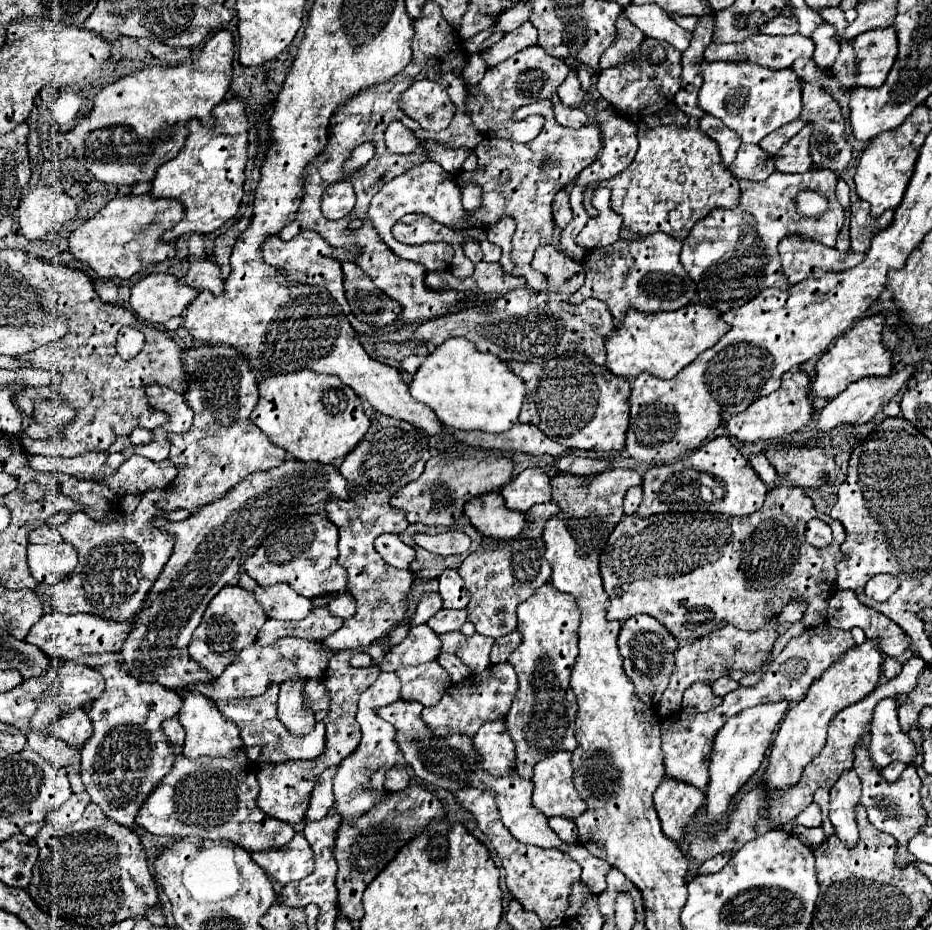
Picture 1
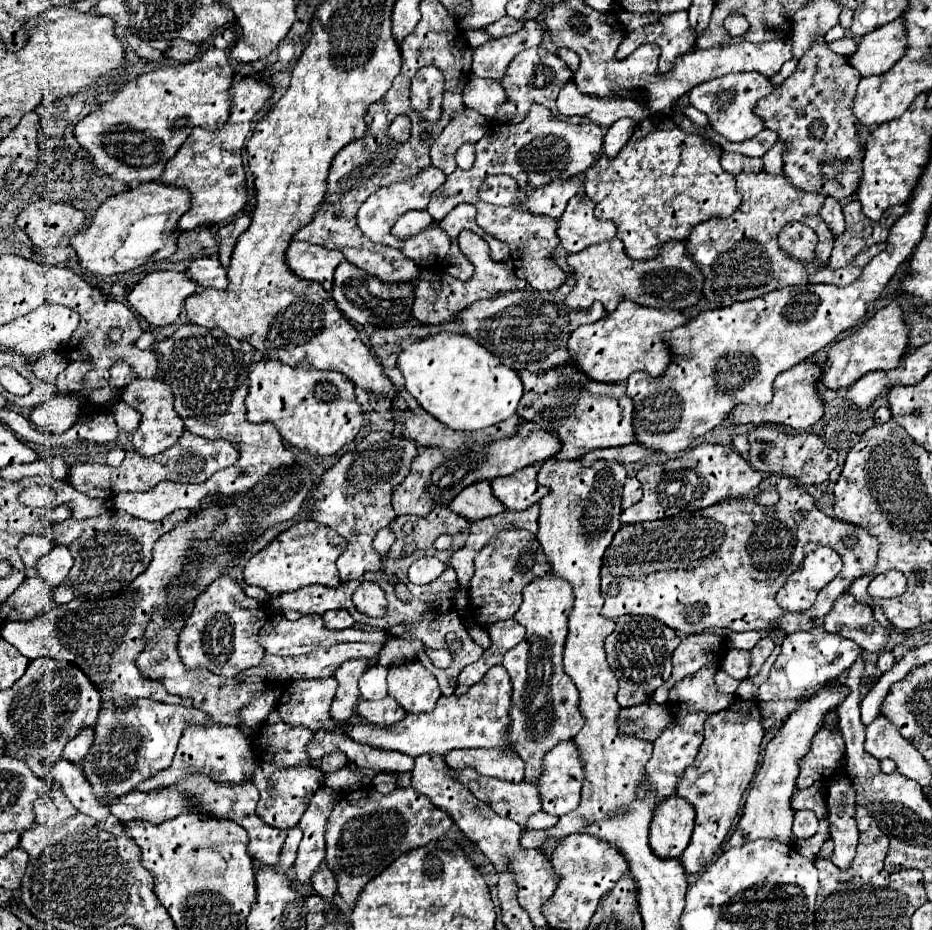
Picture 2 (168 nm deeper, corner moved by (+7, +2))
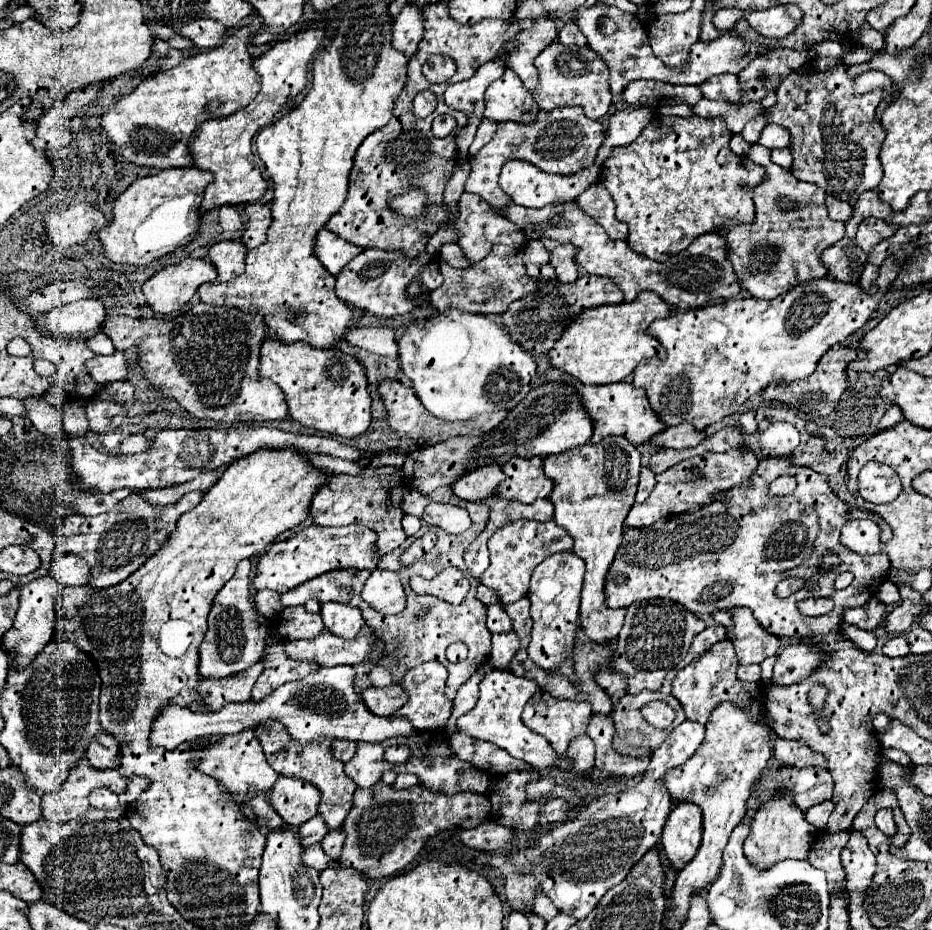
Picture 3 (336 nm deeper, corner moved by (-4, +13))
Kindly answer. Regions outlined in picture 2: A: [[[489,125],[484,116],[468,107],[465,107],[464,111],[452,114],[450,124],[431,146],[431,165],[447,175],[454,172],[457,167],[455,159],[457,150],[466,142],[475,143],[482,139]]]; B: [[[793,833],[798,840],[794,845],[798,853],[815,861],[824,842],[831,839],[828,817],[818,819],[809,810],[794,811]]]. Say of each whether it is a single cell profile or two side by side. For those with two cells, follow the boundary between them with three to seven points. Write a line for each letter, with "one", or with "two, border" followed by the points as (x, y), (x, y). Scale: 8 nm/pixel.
A: one
B: two, border (819, 819), (815, 833), (810, 837), (798, 840)

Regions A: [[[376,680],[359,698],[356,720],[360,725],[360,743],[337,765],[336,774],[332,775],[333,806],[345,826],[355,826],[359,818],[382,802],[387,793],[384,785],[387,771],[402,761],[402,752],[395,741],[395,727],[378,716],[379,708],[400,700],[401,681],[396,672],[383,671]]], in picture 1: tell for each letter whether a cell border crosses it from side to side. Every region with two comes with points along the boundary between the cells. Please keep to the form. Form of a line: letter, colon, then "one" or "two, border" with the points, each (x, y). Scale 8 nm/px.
A: one

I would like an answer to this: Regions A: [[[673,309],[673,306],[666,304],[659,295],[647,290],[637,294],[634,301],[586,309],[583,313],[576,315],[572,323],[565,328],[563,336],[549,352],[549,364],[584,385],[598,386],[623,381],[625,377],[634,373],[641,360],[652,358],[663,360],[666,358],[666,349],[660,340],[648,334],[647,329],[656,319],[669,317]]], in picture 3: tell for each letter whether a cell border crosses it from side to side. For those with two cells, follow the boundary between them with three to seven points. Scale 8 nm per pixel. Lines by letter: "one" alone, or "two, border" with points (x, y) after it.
A: one

